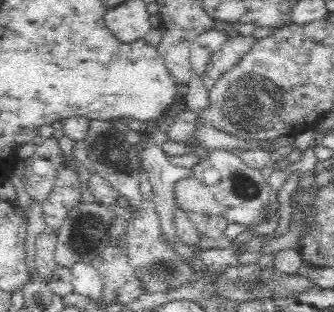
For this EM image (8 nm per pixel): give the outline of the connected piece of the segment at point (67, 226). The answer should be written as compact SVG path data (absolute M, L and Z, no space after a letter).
M82 202L80 205L74 206L56 233L57 243L54 247L54 261L57 265L71 268L75 263L90 264L102 253L103 249L114 244L115 242L110 238L110 223L112 223L114 215L110 209L102 206L102 203Z

